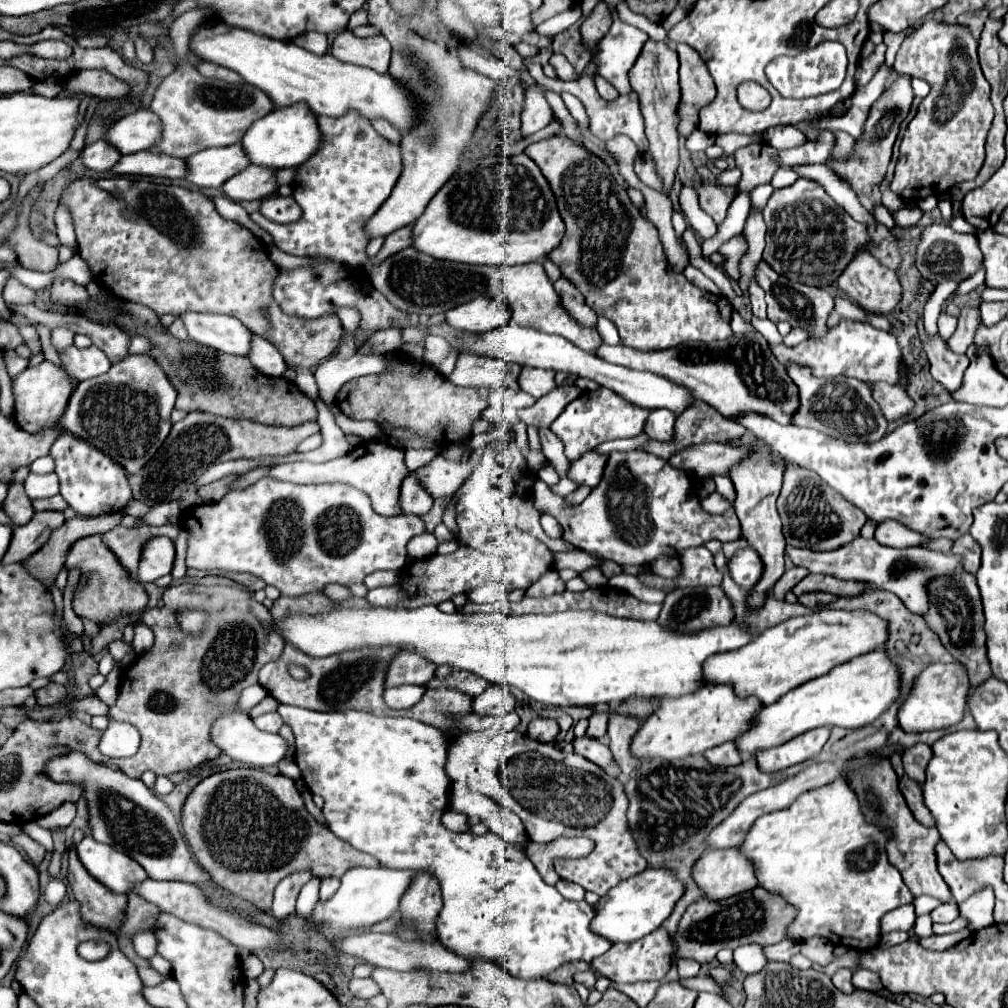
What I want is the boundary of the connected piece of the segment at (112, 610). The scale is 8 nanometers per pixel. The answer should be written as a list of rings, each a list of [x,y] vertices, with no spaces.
[[[100,535],[82,537],[82,541],[76,541],[70,547],[64,565],[68,571],[70,569],[80,571],[80,581],[76,583],[74,599],[72,599],[72,607],[78,617],[92,619],[94,623],[112,623],[112,621],[118,621],[120,617],[128,617],[134,621],[138,619],[140,609],[144,609],[148,603],[148,595],[142,583],[132,579],[122,569],[116,555],[110,553],[110,549],[102,543]]]

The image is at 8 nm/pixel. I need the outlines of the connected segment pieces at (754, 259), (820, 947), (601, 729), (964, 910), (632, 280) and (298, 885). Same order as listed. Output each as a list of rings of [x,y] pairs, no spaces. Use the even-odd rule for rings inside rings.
[[[750,209],[750,215],[748,215],[746,227],[744,227],[744,235],[748,239],[750,249],[742,259],[742,273],[746,273],[746,277],[754,277],[754,269],[756,269],[758,261],[762,259],[764,233],[766,233],[766,225],[762,221],[762,213],[758,209]],[[746,257],[750,257],[750,259],[746,259]]]
[[[810,937],[810,939],[802,941],[802,943],[800,943],[800,953],[802,953],[804,957],[808,957],[810,961],[822,965],[822,967],[834,961],[832,945],[830,945],[826,939],[822,939],[822,937]]]
[[[598,713],[594,717],[590,717],[590,725],[588,725],[588,731],[586,735],[592,737],[592,739],[604,739],[606,735],[606,727],[608,727],[608,715],[610,713]]]
[[[989,886],[984,887],[982,891],[970,895],[964,903],[960,903],[960,915],[968,917],[970,921],[970,931],[982,929],[986,925],[992,925],[992,909],[994,909],[994,893]]]
[[[562,133],[546,137],[538,143],[530,143],[524,153],[542,169],[544,177],[550,181],[558,201],[558,211],[566,221],[566,235],[558,249],[550,253],[550,259],[560,267],[566,279],[578,285],[588,305],[596,313],[602,313],[614,321],[620,331],[622,345],[638,351],[662,351],[686,341],[722,341],[732,335],[730,301],[724,295],[714,295],[694,287],[684,277],[684,273],[670,269],[658,237],[658,229],[634,207],[626,189],[616,183],[608,163],[602,157]]]
[[[294,873],[286,879],[282,879],[274,891],[274,903],[272,903],[272,913],[280,919],[286,919],[288,915],[294,913],[296,897],[306,881],[310,881],[310,873]]]

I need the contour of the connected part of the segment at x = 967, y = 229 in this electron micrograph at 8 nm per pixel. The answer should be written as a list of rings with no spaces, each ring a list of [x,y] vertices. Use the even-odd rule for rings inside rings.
[[[963,216],[953,219],[949,226],[956,232],[959,233],[970,233],[974,234],[976,232],[975,227],[973,227]]]

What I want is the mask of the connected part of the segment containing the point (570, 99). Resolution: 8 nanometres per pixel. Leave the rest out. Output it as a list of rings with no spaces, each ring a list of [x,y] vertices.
[[[560,93],[560,97],[562,97],[566,109],[570,111],[570,115],[586,127],[586,111],[582,109],[582,103],[574,95],[570,95],[570,93]]]

